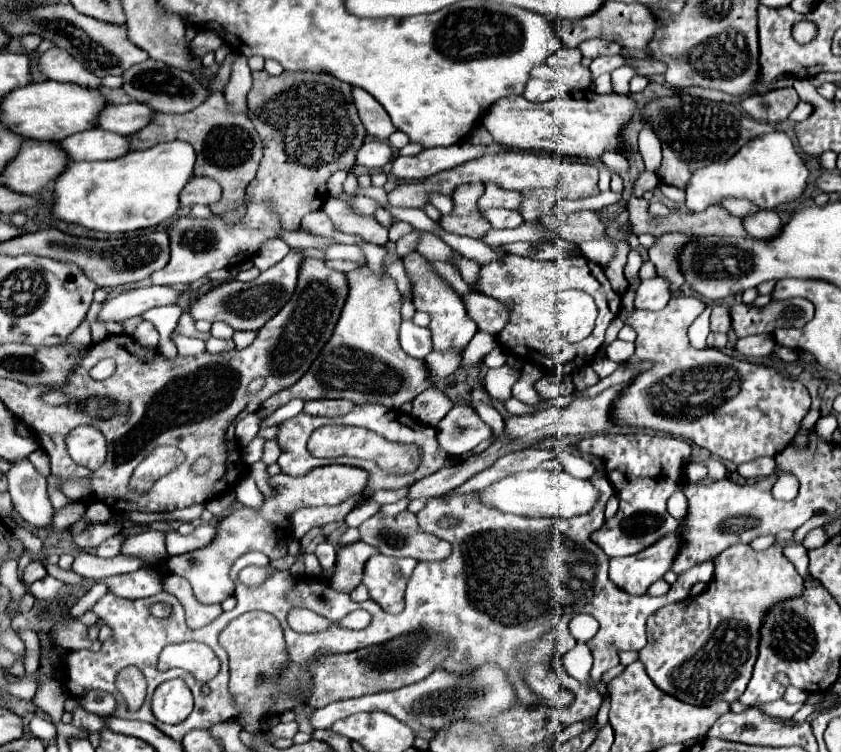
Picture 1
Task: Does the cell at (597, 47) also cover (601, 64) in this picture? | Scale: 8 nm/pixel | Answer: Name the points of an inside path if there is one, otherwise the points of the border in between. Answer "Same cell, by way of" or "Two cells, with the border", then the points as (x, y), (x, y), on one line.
Two cells, with the border (593, 60), (596, 59), (596, 57), (614, 56), (623, 53)

